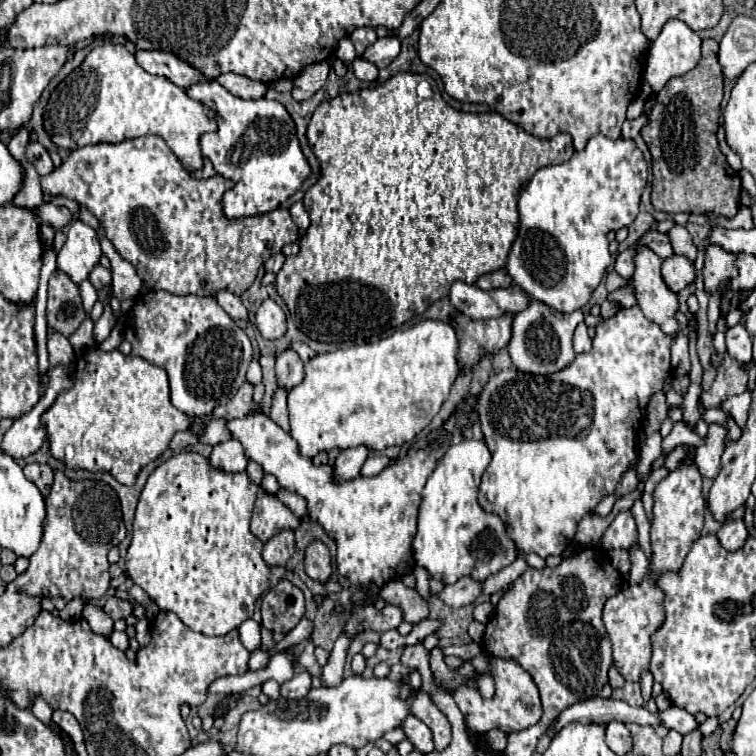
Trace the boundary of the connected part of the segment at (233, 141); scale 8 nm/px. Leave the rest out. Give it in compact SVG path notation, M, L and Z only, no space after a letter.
M216 80L196 82L186 88L188 98L200 100L218 114L216 134L202 136L202 154L212 160L214 170L236 182L234 190L226 192L224 214L228 218L242 218L270 212L292 196L310 174L310 166L300 150L296 128L286 108L268 98L242 100L232 96Z

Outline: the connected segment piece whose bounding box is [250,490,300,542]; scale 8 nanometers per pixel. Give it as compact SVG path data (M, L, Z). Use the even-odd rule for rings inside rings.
M264 490L258 492L250 530L260 542L270 540L274 534L278 534L284 528L296 530L298 526L300 526L300 518L296 518L288 506L284 506L276 496L266 494Z

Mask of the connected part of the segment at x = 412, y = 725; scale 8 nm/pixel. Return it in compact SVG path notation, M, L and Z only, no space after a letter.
M410 714L410 716L406 718L406 722L402 724L402 730L406 732L406 736L408 736L408 740L414 744L414 748L420 750L422 754L428 754L428 752L434 750L434 742L432 742L432 732L430 732L430 728L428 728L424 722L420 722L416 716Z

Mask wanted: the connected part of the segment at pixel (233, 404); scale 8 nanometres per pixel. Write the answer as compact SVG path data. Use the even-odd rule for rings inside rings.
M244 382L240 386L240 390L236 392L236 396L228 404L214 408L214 418L224 418L224 420L240 418L240 416L252 412L252 408L254 408L254 402L252 402L252 384Z

